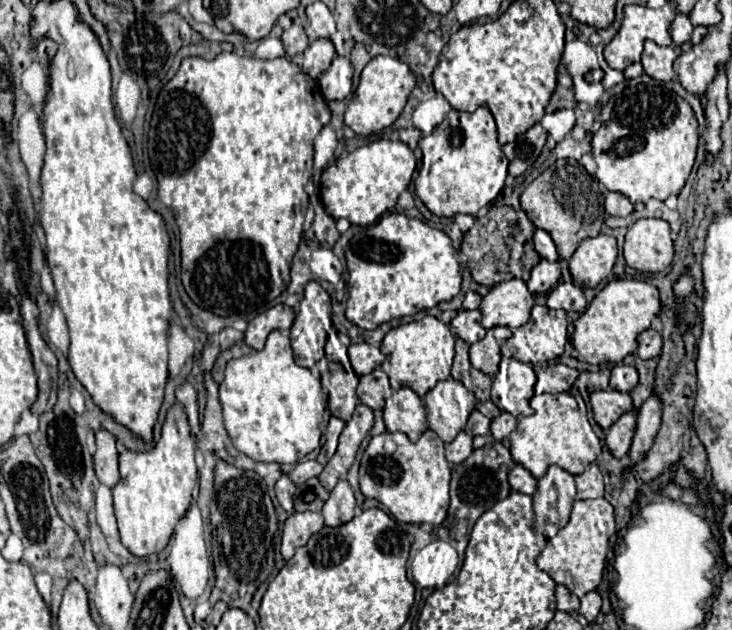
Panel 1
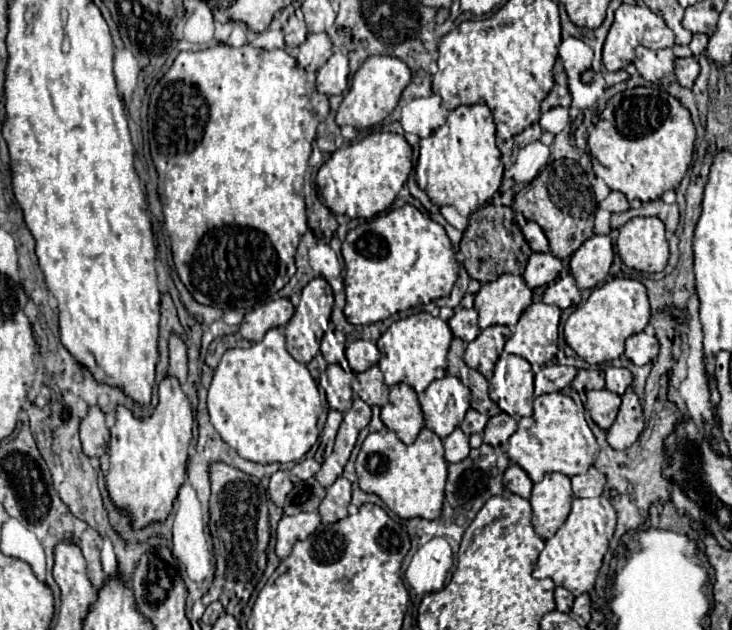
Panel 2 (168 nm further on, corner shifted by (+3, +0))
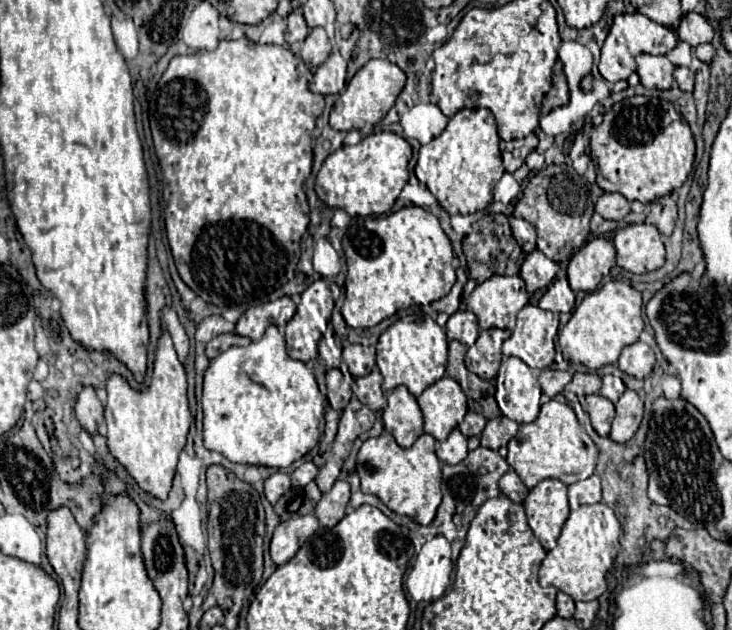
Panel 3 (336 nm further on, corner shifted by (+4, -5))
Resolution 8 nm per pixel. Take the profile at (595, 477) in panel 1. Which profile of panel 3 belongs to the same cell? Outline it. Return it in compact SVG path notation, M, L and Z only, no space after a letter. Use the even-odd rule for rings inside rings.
M591 475L583 481L569 485L569 503L571 509L577 509L585 503L599 503L601 501L601 481L597 475Z

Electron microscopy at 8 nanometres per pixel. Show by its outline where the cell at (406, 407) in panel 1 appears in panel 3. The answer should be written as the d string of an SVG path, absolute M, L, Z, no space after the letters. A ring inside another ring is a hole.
M399 385L389 395L389 405L383 411L385 429L395 437L397 445L409 449L419 435L423 435L423 415L417 399Z

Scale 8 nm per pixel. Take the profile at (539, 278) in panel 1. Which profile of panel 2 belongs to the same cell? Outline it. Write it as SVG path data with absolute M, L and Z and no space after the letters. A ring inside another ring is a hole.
M532 254L524 270L524 280L530 288L544 286L552 282L562 270L562 262L552 254Z

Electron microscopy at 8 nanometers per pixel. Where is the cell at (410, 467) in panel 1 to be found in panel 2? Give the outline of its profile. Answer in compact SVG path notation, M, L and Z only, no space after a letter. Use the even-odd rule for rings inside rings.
M422 428L414 444L404 444L394 432L372 432L364 440L360 454L356 458L356 474L360 490L380 496L380 500L400 518L424 518L436 520L442 514L444 484L446 484L444 448L440 438Z

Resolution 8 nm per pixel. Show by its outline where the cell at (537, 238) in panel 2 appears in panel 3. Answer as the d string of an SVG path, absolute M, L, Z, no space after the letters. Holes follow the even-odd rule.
M509 217L509 225L511 225L511 231L513 231L513 237L517 239L517 243L521 245L521 249L525 253L531 253L537 245L535 245L535 239L537 239L537 233L533 229L533 225L529 225L525 219L517 219L517 217Z

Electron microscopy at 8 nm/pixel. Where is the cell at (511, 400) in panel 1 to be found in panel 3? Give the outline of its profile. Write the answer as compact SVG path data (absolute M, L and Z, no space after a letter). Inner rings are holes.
M505 357L495 378L495 399L501 414L513 421L531 423L539 415L541 387L537 373L517 357Z

